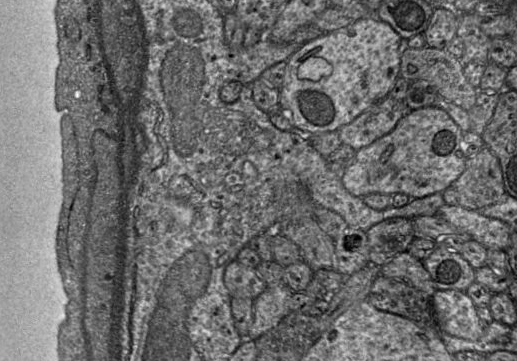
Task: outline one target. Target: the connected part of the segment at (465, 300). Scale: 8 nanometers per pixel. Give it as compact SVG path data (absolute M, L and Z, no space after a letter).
M436 290L431 307L439 332L471 341L479 340L484 328L472 299L459 290Z

